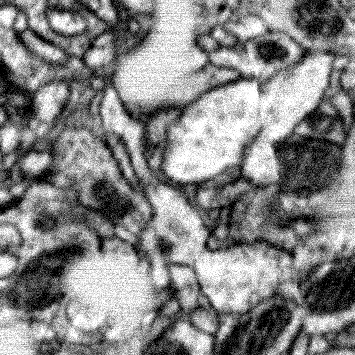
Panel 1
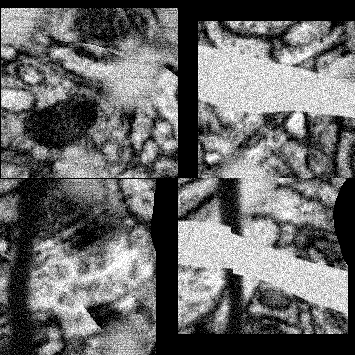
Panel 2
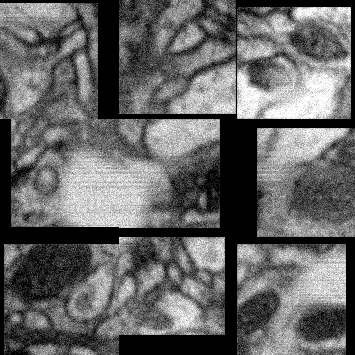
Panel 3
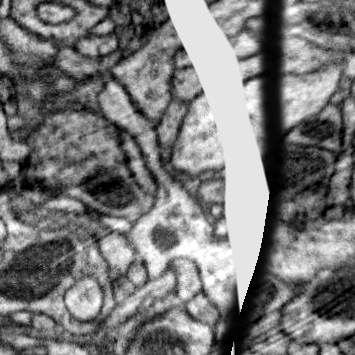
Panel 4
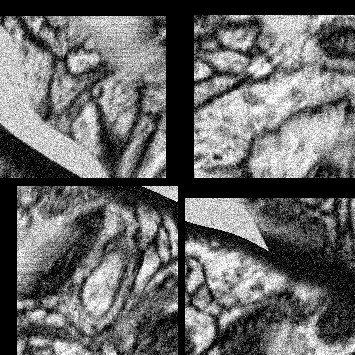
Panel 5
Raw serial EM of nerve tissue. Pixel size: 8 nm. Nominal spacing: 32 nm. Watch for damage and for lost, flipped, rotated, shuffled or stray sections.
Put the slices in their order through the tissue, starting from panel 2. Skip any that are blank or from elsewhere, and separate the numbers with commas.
2, 5, 4, 1, 3

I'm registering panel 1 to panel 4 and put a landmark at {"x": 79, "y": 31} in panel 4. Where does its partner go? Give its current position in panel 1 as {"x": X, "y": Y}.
{"x": 86, "y": 41}

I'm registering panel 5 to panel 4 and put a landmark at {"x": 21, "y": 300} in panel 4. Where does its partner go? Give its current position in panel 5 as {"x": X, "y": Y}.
{"x": 33, "y": 298}

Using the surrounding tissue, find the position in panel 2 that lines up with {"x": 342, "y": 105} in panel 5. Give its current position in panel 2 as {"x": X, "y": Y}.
{"x": 277, "y": 217}

